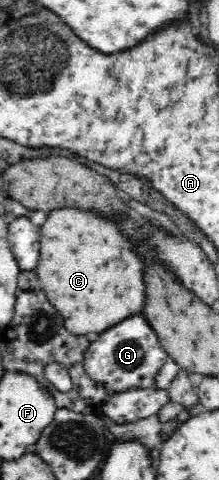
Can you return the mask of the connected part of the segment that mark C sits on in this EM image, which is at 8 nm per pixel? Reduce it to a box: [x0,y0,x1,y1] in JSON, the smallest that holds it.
[35,209,141,336]

